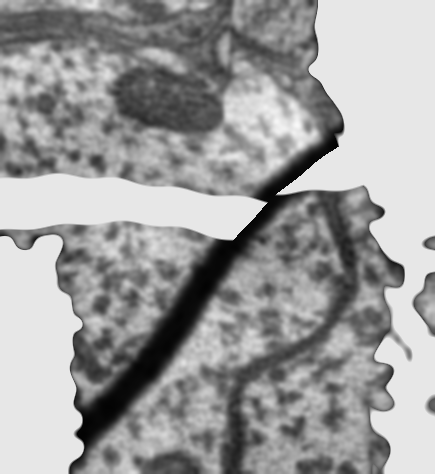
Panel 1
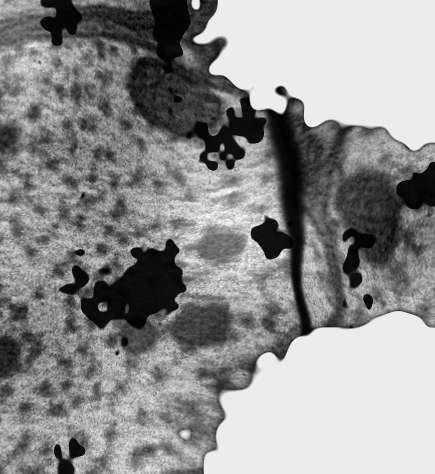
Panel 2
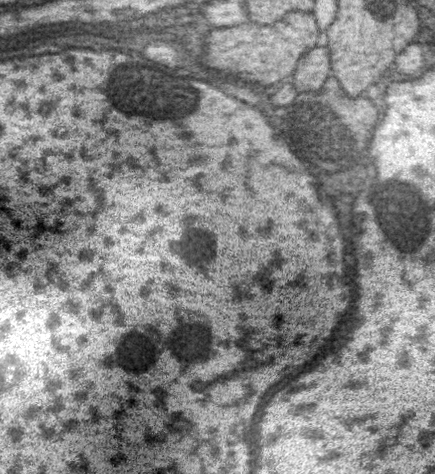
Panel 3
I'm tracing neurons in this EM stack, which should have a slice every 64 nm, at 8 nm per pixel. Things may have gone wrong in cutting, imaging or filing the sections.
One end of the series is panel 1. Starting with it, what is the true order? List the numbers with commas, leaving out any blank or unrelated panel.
1, 3, 2

